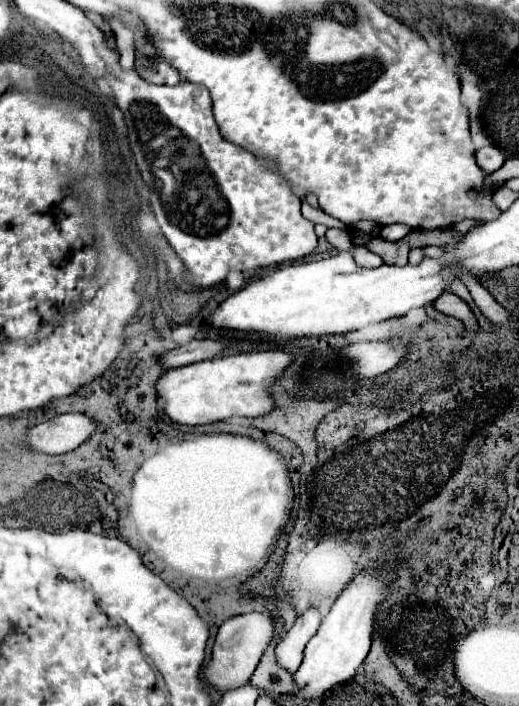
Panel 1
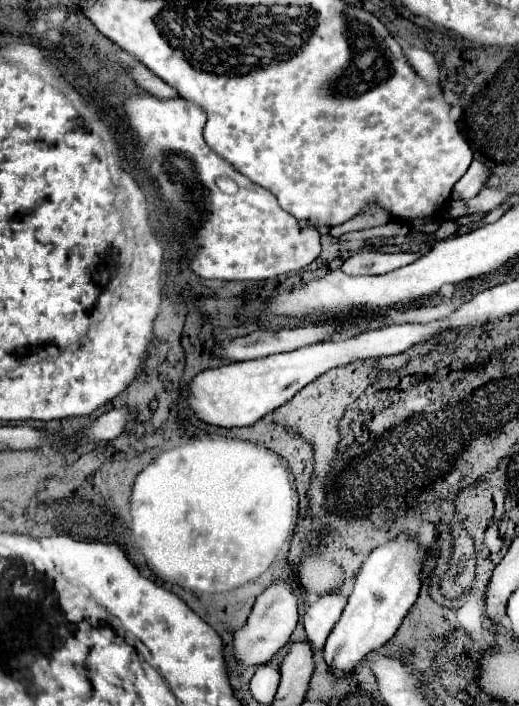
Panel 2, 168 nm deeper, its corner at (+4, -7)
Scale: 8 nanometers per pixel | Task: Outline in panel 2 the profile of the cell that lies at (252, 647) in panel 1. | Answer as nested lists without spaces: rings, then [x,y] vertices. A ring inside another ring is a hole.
[[[272,582],[256,600],[246,624],[234,632],[232,650],[242,666],[262,666],[290,640],[298,622],[298,598],[284,582]]]

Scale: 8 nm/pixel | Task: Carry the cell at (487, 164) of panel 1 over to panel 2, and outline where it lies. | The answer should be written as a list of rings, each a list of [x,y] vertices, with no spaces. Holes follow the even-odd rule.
[[[474,160],[470,164],[468,172],[456,182],[456,186],[452,190],[452,198],[454,200],[470,200],[486,186],[488,176],[490,176],[490,170],[480,160]]]

